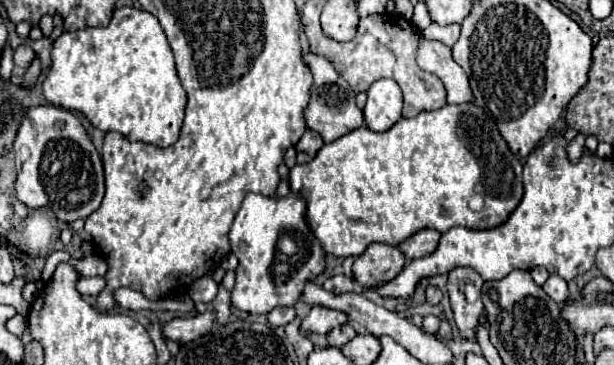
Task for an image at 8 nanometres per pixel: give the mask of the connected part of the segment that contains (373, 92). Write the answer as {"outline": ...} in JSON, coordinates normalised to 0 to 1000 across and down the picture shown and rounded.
{"outline":[[[617,216],[598,249],[594,337],[604,359],[630,359],[653,326],[656,266],[640,216]]]}

